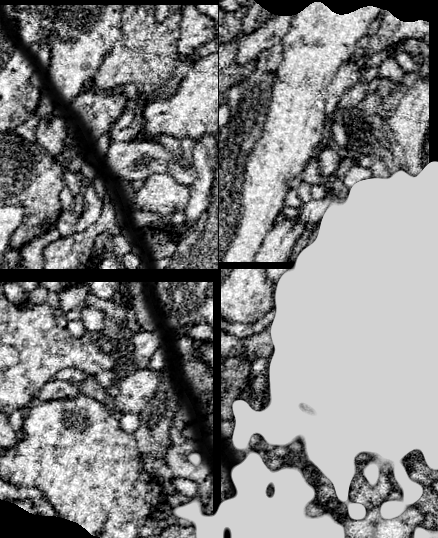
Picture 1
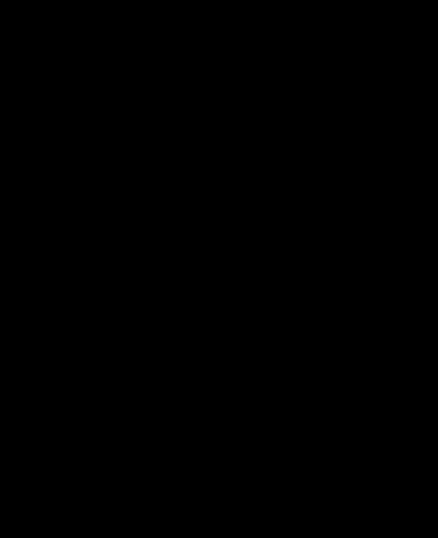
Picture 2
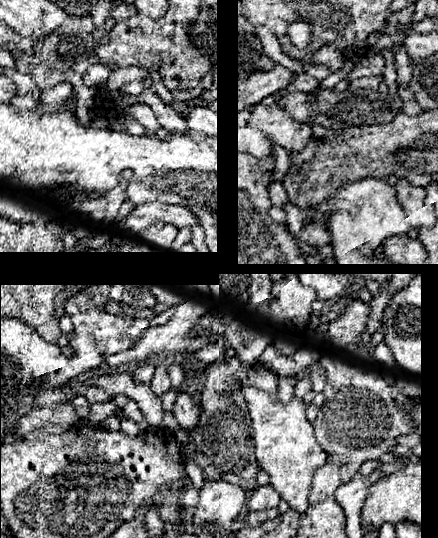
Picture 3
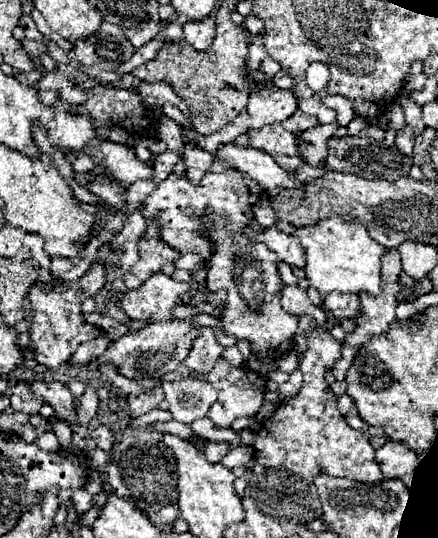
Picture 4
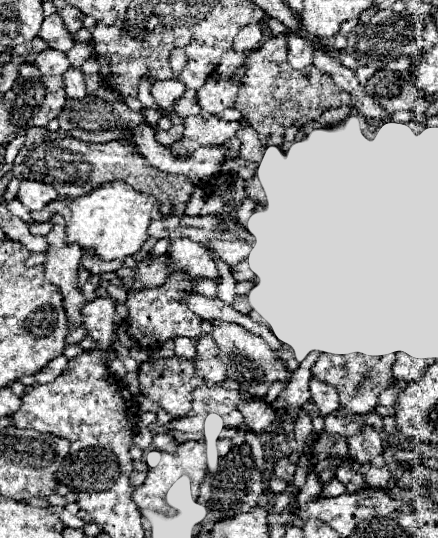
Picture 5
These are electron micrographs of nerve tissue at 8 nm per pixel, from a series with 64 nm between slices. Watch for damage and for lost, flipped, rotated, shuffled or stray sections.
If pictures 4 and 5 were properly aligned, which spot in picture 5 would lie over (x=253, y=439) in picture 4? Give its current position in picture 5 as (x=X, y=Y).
(x=137, y=422)

